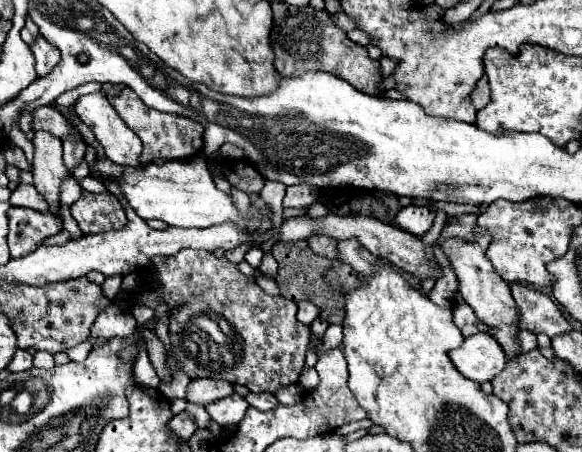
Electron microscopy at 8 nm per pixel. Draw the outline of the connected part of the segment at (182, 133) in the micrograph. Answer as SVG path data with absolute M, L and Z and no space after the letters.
M124 88L118 96L110 98L112 106L116 108L118 116L126 122L126 126L142 140L144 150L140 154L140 164L146 166L150 162L164 162L168 158L164 156L176 156L176 160L190 160L196 154L202 152L204 146L204 126L196 120L176 116L176 114L164 114L154 108L148 108L130 88Z

